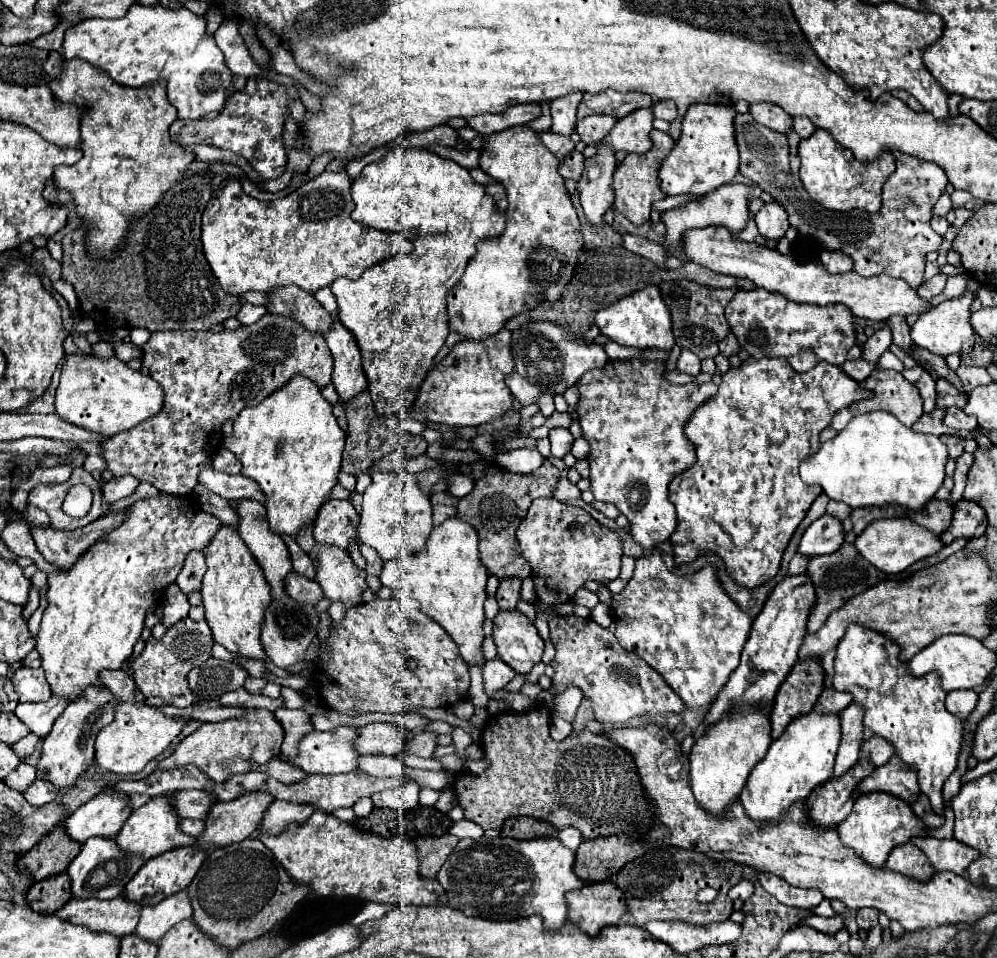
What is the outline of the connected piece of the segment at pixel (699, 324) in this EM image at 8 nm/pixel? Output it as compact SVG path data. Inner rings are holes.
M687 279L681 281L667 281L659 285L665 305L671 311L673 321L673 335L681 349L693 351L699 359L715 357L719 353L717 343L725 339L729 333L729 323L723 317L725 305L731 301L731 297L737 293L737 289L711 289Z

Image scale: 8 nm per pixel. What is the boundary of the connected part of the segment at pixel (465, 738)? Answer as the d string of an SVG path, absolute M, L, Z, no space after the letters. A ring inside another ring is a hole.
M453 727L451 737L453 737L453 745L455 745L455 749L457 749L455 753L457 753L461 759L465 759L465 747L473 743L473 733L467 731L467 729L463 729L463 727Z

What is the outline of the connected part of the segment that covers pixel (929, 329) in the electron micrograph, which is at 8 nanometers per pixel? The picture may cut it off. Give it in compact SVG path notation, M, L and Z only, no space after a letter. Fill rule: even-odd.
M969 279L969 285L967 285L964 294L951 301L943 301L939 303L935 309L931 309L929 313L921 315L917 319L917 323L911 327L911 339L917 347L921 349L927 349L939 357L947 357L947 355L971 355L973 353L973 345L975 345L975 333L969 325L969 313L971 313L972 302L975 299L975 293L979 289L979 285L975 285L973 279Z

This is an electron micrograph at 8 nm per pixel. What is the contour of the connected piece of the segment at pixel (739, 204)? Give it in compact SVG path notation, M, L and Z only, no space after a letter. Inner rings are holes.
M729 183L729 185L721 185L719 189L703 195L697 201L689 201L687 205L681 205L677 209L671 211L663 211L661 213L661 221L665 225L665 247L667 255L671 255L673 251L683 251L683 235L689 229L697 229L697 227L727 227L731 233L739 233L741 229L745 229L747 221L751 219L749 213L749 185L741 185L741 183Z

